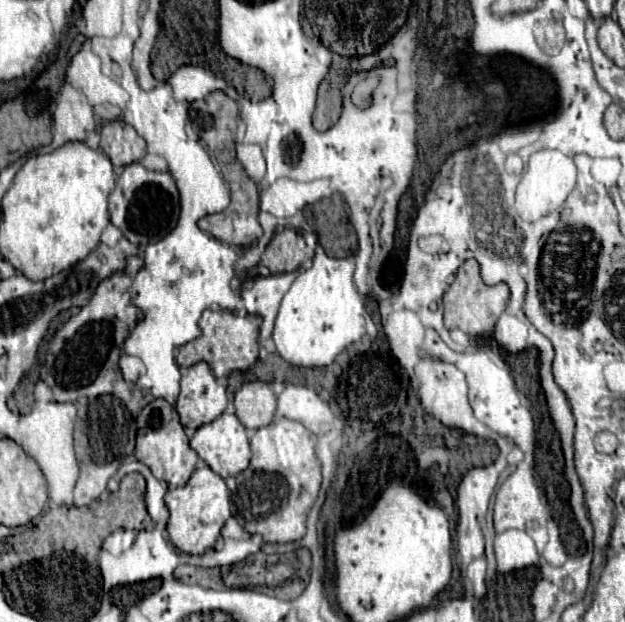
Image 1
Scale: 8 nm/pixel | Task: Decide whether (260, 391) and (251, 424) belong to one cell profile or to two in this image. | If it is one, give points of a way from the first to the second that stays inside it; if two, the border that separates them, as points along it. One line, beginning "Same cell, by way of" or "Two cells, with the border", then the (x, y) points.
Same cell, by way of (256, 408)

